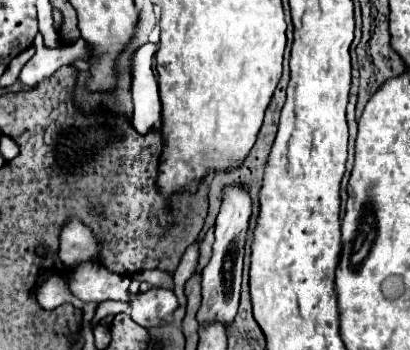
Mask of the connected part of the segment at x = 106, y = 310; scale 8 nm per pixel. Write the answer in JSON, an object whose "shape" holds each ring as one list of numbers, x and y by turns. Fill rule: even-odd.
{"shape":[[112,300,101,302,96,309,91,325,94,329,95,325,97,325,97,323,99,323,103,318,107,317,108,315,116,315,118,313,130,314,130,311,131,309,128,303]]}

